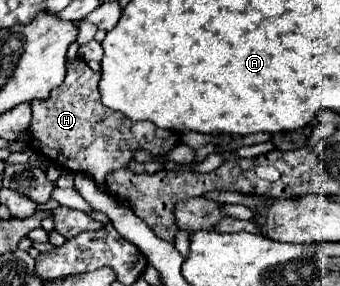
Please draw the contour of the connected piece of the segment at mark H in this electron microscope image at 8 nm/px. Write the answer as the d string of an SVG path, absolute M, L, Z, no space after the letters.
M76 60L68 66L66 80L50 92L46 100L32 102L32 142L30 146L44 154L52 164L70 172L88 174L96 184L104 184L110 172L126 168L138 150L146 150L152 156L168 154L178 142L180 134L162 130L152 122L134 122L122 112L114 112L100 102L98 94L100 74L92 72L84 60Z

